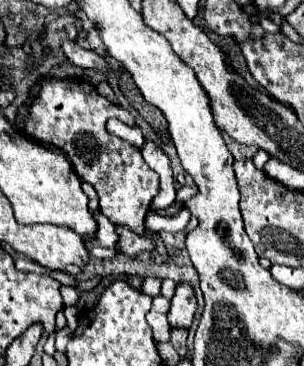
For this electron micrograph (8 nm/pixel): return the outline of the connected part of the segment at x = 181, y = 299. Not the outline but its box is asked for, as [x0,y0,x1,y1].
[169,284,197,328]

